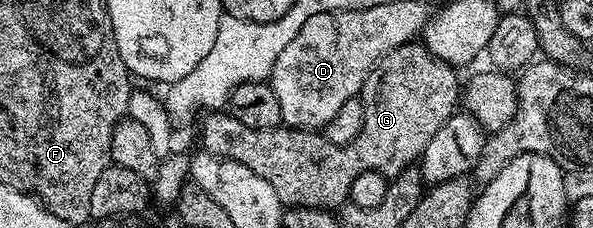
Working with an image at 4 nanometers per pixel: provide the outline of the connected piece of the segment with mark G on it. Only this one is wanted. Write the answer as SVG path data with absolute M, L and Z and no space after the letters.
M410 43L391 51L367 75L365 86L360 91L363 103L363 131L349 145L336 145L317 131L294 131L288 127L275 129L256 129L239 123L239 119L229 116L225 111L209 111L200 118L201 141L204 152L228 157L235 163L243 163L259 179L267 179L275 187L282 206L299 209L336 210L349 201L351 183L363 171L379 171L387 178L395 178L410 168L421 157L427 143L431 142L459 105L458 70L446 61L440 61L432 51L421 43Z

